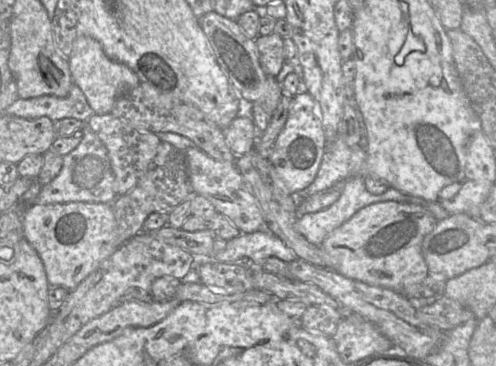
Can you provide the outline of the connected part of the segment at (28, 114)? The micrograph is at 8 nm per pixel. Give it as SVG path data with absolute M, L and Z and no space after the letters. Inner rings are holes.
M73 81L68 95L64 98L54 95L42 95L28 99L19 98L3 112L3 115L13 115L26 119L45 116L52 121L75 118L85 122L93 114L94 111L88 105L84 93ZM78 102L83 106L82 111L75 109L75 105Z

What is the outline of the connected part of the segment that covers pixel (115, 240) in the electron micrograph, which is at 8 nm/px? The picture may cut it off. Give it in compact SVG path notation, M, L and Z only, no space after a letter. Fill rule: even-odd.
M33 204L23 215L24 239L39 254L51 287L75 289L122 244L112 204Z

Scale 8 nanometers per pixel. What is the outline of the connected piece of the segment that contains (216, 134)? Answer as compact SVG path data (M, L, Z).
M139 83L136 88L118 98L111 114L138 131L149 131L155 134L173 132L183 135L208 156L230 164L236 162L237 156L226 144L223 130L199 109L161 93L150 84Z

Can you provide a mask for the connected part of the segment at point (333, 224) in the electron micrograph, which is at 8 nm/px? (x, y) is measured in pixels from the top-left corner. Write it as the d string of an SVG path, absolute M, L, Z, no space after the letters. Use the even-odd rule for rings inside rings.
M354 176L344 181L340 186L340 197L328 208L306 213L300 216L296 221L296 230L310 243L320 246L324 239L336 228L341 226L350 217L352 217L361 208L372 203L396 201L400 203L413 203L420 205L427 209L437 221L445 219L449 213L438 203L424 200L423 198L405 194L393 187L389 187L383 194L371 194L365 187L364 178L361 176Z

